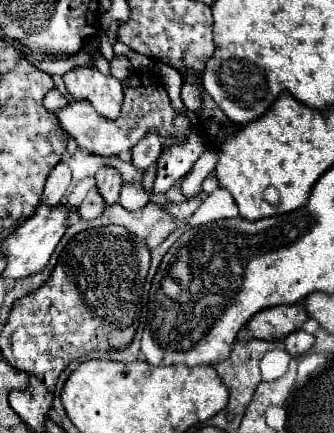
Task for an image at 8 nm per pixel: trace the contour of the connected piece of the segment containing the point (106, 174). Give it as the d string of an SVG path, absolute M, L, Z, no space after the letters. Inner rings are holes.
M100 168L96 176L96 188L100 190L106 206L112 206L118 202L118 194L122 188L122 178L114 168Z

